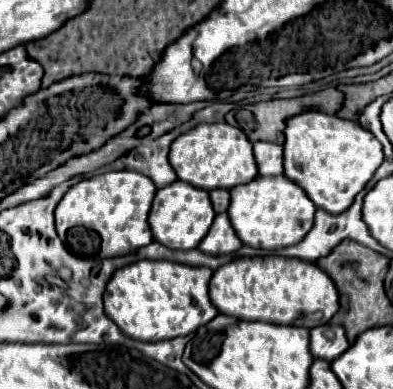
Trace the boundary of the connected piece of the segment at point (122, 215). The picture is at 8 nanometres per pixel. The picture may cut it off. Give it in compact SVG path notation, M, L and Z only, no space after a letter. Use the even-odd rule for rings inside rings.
M111 171L75 183L55 209L57 233L65 247L75 253L93 253L99 259L129 255L153 241L147 225L149 207L157 187L135 171Z

